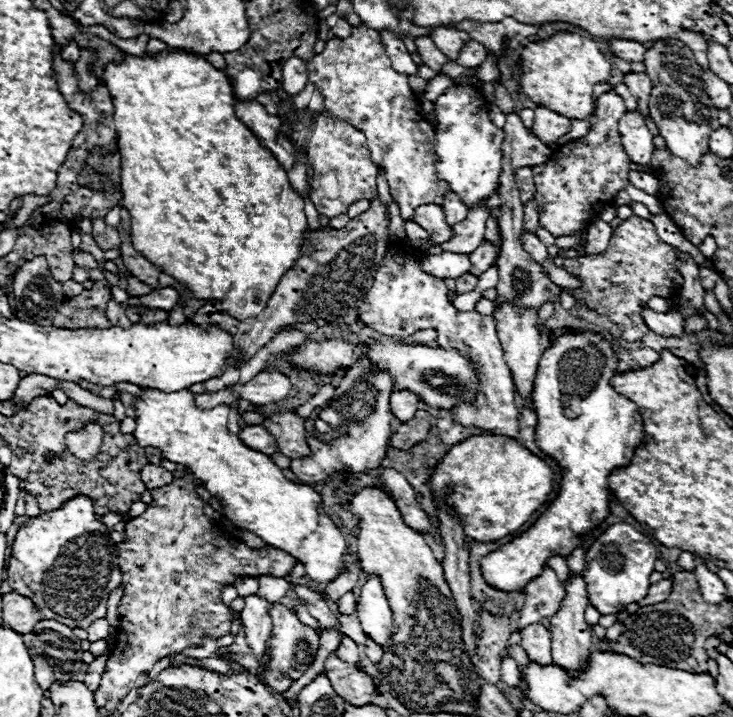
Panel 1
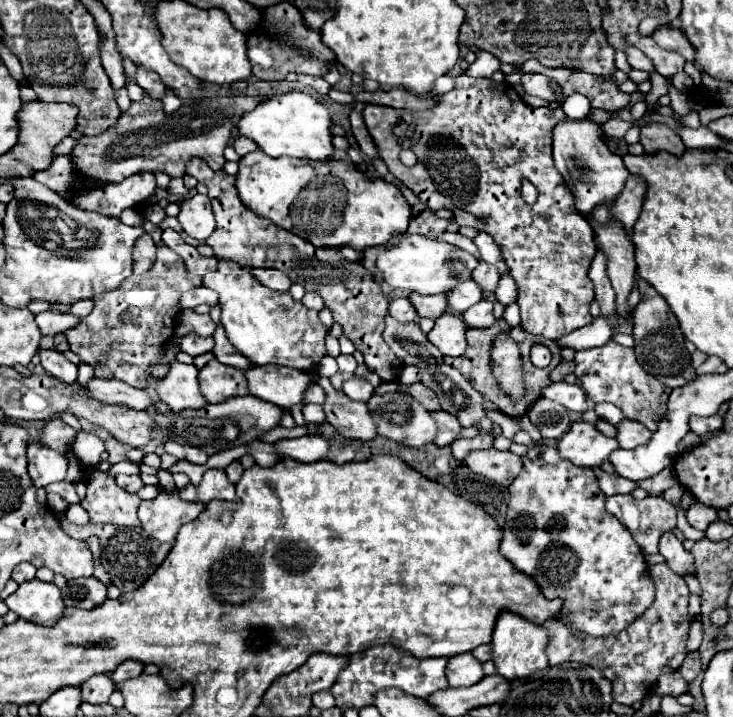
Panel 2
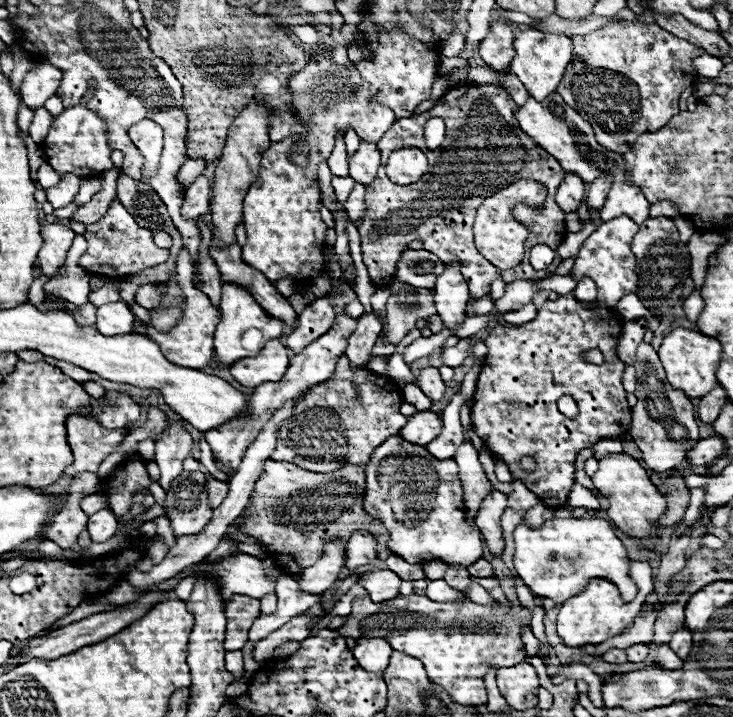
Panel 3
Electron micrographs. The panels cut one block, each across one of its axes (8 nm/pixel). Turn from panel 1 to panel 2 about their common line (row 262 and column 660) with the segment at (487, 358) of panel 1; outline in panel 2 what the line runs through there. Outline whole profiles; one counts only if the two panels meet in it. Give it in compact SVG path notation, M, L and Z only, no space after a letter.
M610 340L604 346L576 352L574 356L574 374L580 380L580 386L586 390L586 396L592 402L610 402L618 406L626 418L642 422L650 432L656 432L658 422L666 414L666 402L672 388L658 382L648 374L636 360L634 350Z

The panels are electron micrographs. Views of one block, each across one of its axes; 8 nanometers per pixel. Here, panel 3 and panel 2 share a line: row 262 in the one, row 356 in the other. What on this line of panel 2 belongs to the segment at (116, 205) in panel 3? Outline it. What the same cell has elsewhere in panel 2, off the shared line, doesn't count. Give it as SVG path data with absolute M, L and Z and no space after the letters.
M164 242L158 244L156 262L146 274L132 274L112 292L104 292L94 298L94 310L82 322L64 332L68 336L70 350L90 364L98 378L116 378L134 388L154 386L150 366L162 358L162 344L174 334L172 318L182 310L180 296L194 286L202 286L202 278L186 270L184 260L170 250Z

